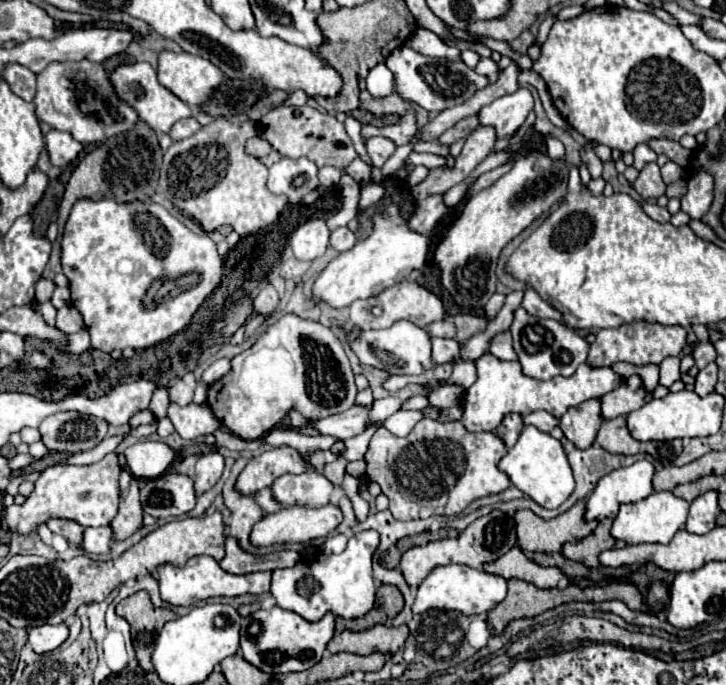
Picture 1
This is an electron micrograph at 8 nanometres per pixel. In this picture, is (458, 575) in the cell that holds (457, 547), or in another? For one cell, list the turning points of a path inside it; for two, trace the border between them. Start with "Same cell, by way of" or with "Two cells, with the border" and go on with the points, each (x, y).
Two cells, with the border (416, 590), (418, 590), (423, 579), (426, 579), (427, 575), (438, 566), (463, 564), (464, 566), (482, 570)

